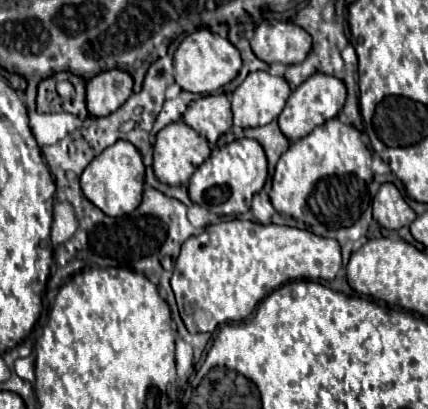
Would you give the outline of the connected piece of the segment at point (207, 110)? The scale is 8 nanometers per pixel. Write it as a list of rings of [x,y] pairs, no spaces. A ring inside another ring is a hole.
[[[225,94],[203,96],[189,104],[183,120],[209,144],[215,144],[221,134],[231,130],[231,102]]]

